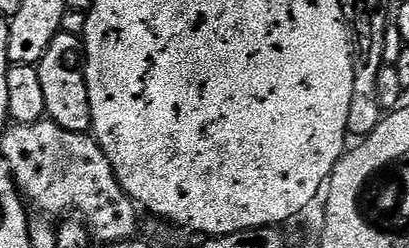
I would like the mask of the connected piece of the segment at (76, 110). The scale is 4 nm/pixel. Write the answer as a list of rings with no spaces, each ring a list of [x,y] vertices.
[[[61,30],[51,41],[51,45],[47,45],[47,53],[43,53],[41,62],[36,64],[36,68],[39,82],[43,85],[43,97],[47,101],[46,116],[52,119],[55,125],[71,133],[88,132],[93,126],[93,118],[85,76],[84,38]]]

